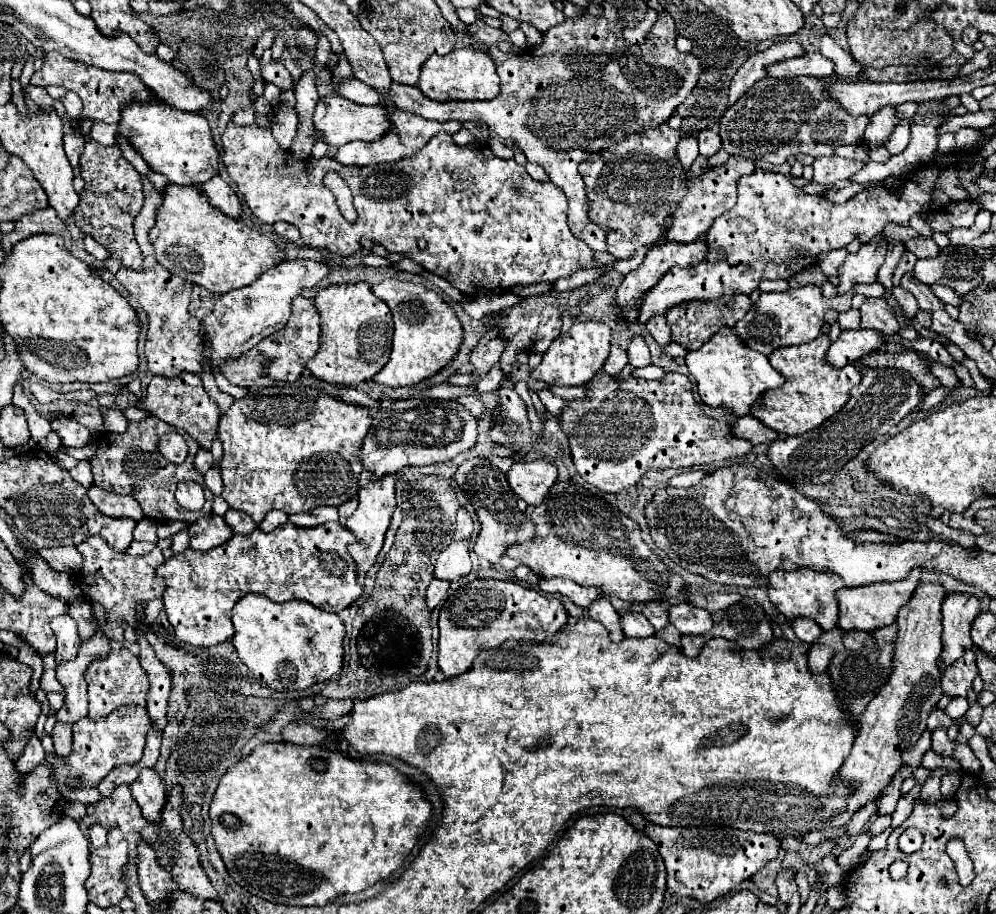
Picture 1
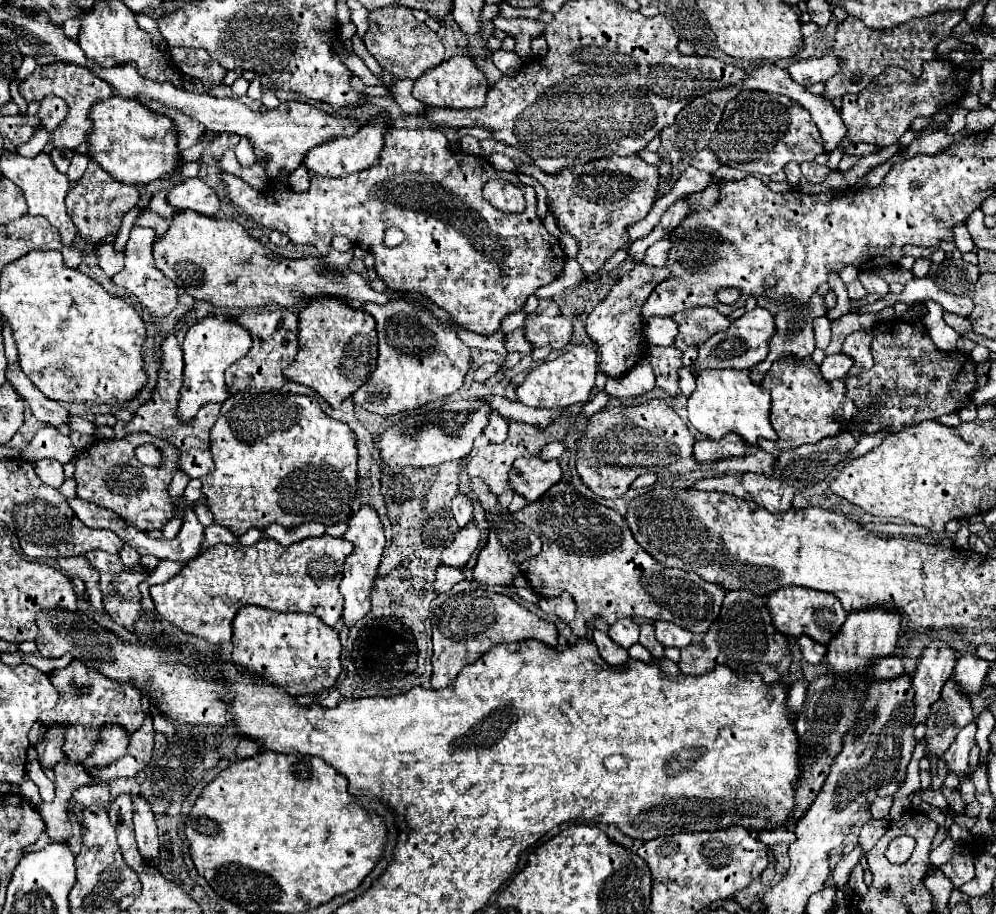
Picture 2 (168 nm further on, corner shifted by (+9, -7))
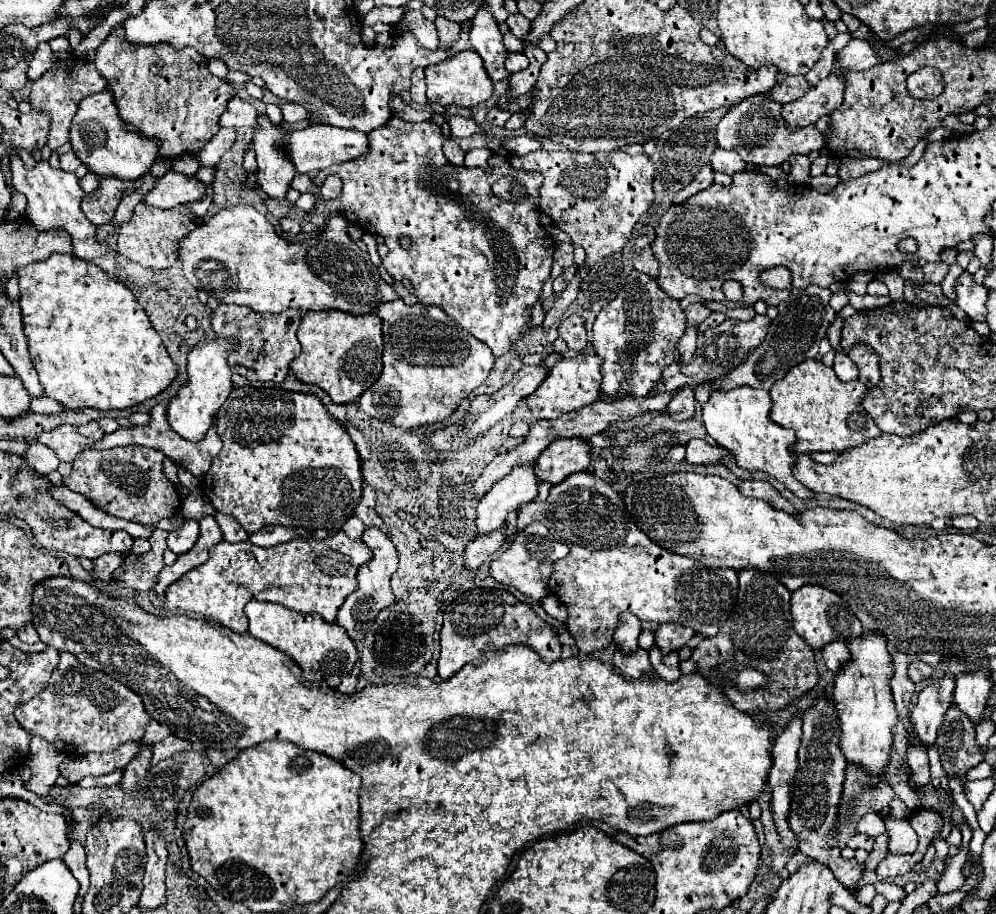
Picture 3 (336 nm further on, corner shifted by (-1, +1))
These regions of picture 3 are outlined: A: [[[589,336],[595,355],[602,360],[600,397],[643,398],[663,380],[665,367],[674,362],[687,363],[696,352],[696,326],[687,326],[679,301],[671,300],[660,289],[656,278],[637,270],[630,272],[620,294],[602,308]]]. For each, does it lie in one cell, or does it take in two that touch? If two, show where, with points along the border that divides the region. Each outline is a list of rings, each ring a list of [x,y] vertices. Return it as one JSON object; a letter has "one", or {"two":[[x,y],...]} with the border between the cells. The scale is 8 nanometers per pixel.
{"A":{"two":[[687,326],[678,342],[679,360]]}}

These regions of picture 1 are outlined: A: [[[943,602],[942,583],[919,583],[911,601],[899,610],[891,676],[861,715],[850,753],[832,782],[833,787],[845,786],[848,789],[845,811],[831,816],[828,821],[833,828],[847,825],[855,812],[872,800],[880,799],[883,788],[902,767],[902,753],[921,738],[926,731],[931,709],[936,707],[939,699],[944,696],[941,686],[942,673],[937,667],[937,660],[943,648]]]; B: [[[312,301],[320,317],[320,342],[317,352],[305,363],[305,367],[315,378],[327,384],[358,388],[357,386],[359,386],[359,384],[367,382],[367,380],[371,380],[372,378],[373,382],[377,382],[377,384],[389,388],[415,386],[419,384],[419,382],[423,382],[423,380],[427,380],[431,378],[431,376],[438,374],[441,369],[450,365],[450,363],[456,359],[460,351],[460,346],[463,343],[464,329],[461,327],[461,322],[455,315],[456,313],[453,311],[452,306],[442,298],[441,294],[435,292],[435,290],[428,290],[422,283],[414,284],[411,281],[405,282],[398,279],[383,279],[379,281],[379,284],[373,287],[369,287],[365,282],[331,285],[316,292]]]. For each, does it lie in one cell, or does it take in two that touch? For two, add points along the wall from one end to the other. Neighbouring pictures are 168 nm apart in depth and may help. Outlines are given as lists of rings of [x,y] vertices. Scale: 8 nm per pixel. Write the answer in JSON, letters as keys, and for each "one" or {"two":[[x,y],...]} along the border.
{"A":"one","B":{"two":[[372,287],[371,290],[388,307],[393,329],[388,360],[372,378]]}}

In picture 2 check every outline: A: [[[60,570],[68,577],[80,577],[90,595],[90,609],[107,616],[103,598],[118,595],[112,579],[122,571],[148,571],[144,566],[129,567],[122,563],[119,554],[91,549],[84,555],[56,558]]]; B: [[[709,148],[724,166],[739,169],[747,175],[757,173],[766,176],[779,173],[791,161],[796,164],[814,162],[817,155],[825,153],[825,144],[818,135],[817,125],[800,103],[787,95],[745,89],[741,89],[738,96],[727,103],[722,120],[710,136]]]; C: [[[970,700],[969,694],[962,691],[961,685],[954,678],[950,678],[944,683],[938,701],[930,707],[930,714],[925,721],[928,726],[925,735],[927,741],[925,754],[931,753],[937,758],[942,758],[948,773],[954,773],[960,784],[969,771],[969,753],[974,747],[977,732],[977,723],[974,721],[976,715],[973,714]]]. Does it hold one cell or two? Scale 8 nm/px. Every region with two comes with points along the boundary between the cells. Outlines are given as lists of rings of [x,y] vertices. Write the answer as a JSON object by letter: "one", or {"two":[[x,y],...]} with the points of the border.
{"A":{"two":[[84,554],[98,574],[99,590],[104,596]]},"B":"one","C":{"two":[[973,721],[970,721],[955,736],[949,747],[941,755],[942,757]]}}

